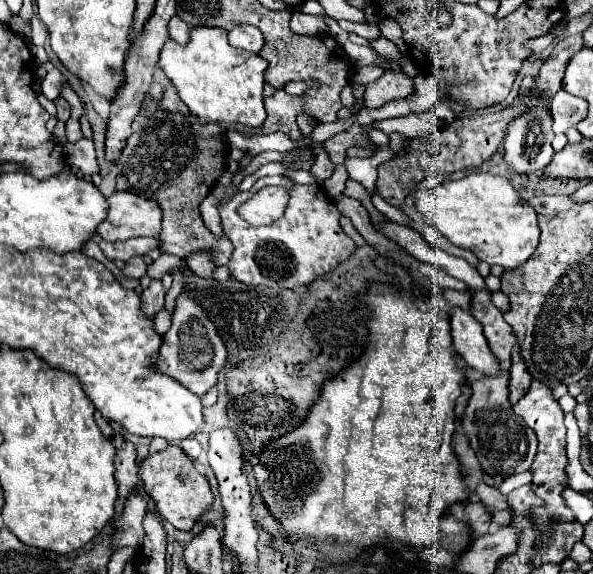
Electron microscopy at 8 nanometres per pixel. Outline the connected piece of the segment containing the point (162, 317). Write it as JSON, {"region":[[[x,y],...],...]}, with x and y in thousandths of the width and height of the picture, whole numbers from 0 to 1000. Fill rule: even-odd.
{"region":[[[272,538],[272,542],[265,545],[265,552],[261,552],[261,563],[258,563],[261,580],[268,580],[268,584],[272,584],[272,591],[275,591],[278,577],[285,573],[285,566],[288,566],[288,549],[285,549],[278,538]]]}

